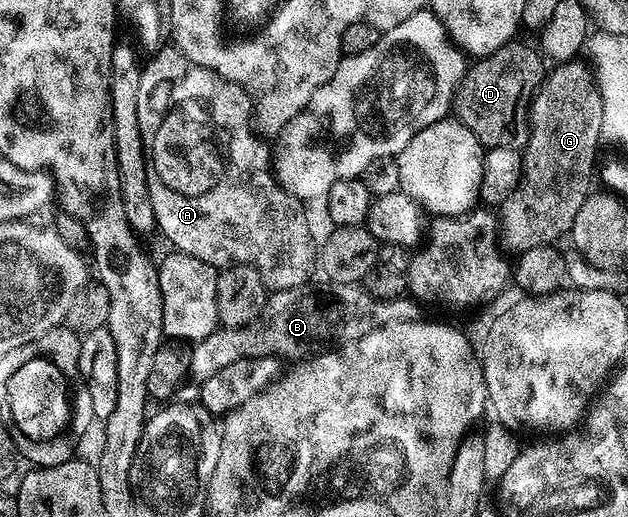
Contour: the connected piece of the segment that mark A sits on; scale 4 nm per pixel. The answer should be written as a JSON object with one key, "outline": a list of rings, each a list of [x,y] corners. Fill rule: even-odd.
{"outline":[[[167,44],[163,50],[158,50],[147,61],[142,70],[140,78],[140,97],[136,100],[136,116],[140,116],[140,136],[144,144],[144,156],[146,157],[146,171],[148,172],[148,196],[152,200],[152,212],[156,212],[156,220],[158,221],[157,229],[162,230],[162,234],[171,242],[173,249],[180,254],[188,256],[196,256],[196,260],[204,260],[209,266],[215,268],[225,268],[235,264],[244,266],[254,266],[256,272],[260,272],[260,276],[264,280],[267,291],[287,290],[293,286],[303,285],[307,281],[306,277],[310,274],[310,265],[313,267],[316,262],[316,242],[310,239],[310,226],[306,223],[306,218],[302,215],[299,199],[294,198],[286,191],[278,182],[272,169],[272,150],[268,145],[265,146],[261,142],[263,139],[256,133],[255,127],[252,125],[252,103],[250,93],[240,84],[236,84],[232,80],[228,80],[224,76],[220,76],[216,71],[204,68],[200,64],[196,64],[178,50],[177,46]],[[200,94],[202,98],[206,98],[206,102],[190,102],[190,104],[200,104],[200,112],[196,110],[196,120],[198,126],[190,132],[190,142],[182,142],[174,144],[174,142],[152,142],[152,140],[162,140],[162,138],[143,138],[145,134],[160,134],[158,126],[162,122],[162,118],[166,118],[162,112],[166,112],[170,106],[176,106],[180,100],[184,100],[186,96],[194,96]]]}

